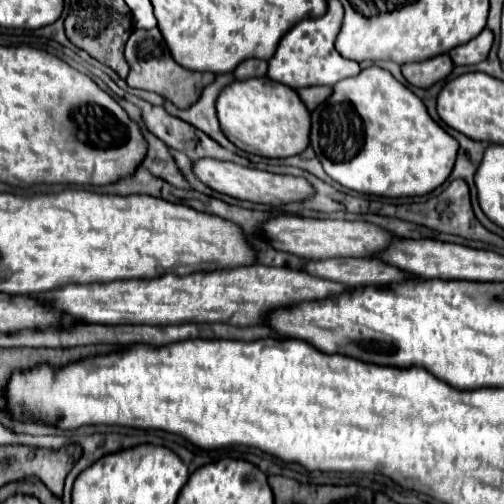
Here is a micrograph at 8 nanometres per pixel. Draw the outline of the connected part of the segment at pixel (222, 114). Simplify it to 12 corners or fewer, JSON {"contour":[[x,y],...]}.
{"contour":[[268,77],[218,95],[224,135],[268,159],[308,147],[310,111]]}

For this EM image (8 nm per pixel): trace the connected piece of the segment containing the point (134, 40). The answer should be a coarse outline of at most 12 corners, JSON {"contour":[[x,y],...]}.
{"contour":[[158,27],[134,29],[126,83],[180,109],[214,81],[172,59]]}

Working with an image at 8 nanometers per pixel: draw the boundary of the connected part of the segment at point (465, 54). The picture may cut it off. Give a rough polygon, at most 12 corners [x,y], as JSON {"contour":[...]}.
{"contour":[[486,27],[472,41],[450,51],[454,65],[484,61],[494,43]]}

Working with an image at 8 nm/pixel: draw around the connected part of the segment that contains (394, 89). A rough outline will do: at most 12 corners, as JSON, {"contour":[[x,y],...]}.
{"contour":[[376,65],[312,111],[336,183],[432,193],[456,141]]}

